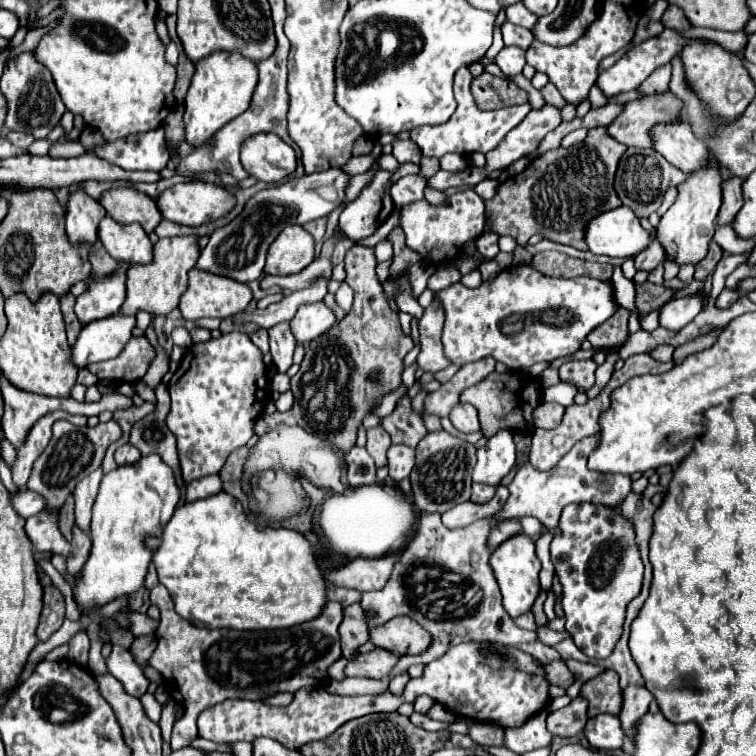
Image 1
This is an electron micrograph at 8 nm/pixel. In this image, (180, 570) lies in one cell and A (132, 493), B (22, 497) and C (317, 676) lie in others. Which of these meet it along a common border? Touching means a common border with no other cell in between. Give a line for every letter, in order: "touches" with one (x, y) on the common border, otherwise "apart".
A: touches (156, 534)
B: apart
C: touches (232, 628)

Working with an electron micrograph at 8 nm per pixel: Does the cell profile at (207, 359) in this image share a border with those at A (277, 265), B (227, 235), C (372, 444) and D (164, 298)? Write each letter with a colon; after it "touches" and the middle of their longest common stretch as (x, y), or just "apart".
A: apart
B: apart
C: apart
D: apart

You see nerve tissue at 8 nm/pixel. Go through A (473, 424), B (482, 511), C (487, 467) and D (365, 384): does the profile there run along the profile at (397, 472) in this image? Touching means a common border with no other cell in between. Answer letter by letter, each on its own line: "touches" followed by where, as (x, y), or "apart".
A: apart
B: apart
C: apart
D: apart

